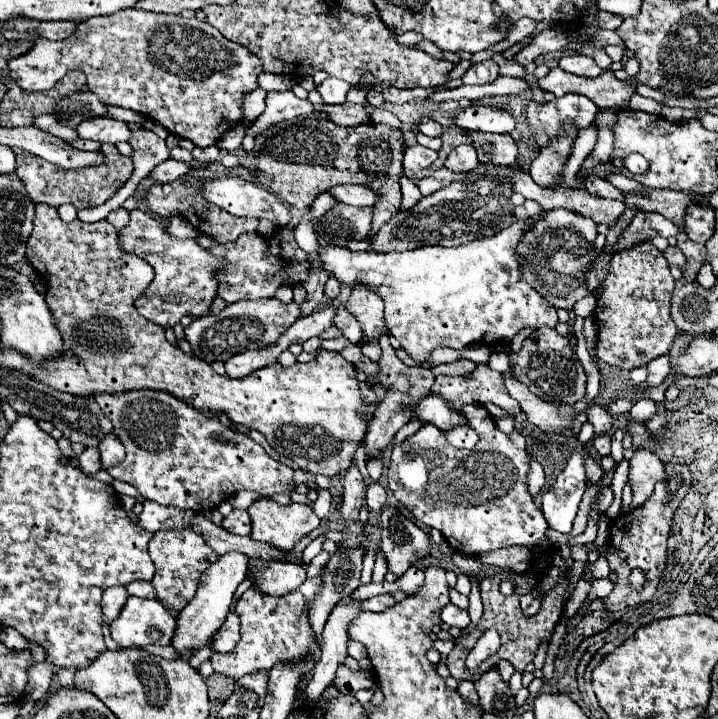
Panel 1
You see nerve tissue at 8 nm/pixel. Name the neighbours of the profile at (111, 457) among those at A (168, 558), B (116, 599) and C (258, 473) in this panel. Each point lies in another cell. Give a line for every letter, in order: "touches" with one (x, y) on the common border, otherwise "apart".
A: apart
B: apart
C: touches (124, 448)

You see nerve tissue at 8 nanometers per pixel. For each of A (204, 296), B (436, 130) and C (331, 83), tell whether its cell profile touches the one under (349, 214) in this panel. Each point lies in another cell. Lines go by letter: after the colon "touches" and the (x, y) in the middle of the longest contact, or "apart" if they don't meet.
A: apart
B: apart
C: apart

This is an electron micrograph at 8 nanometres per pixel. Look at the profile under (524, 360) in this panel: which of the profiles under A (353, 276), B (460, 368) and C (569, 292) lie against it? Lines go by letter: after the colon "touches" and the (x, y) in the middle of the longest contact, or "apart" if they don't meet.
A: touches (546, 326)
B: apart
C: apart

